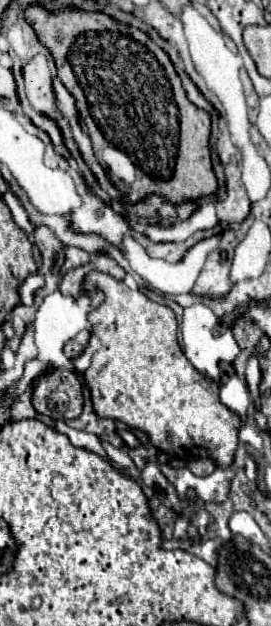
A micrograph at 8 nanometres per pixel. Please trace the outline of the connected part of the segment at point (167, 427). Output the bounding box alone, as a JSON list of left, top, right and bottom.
[83,272,241,470]

